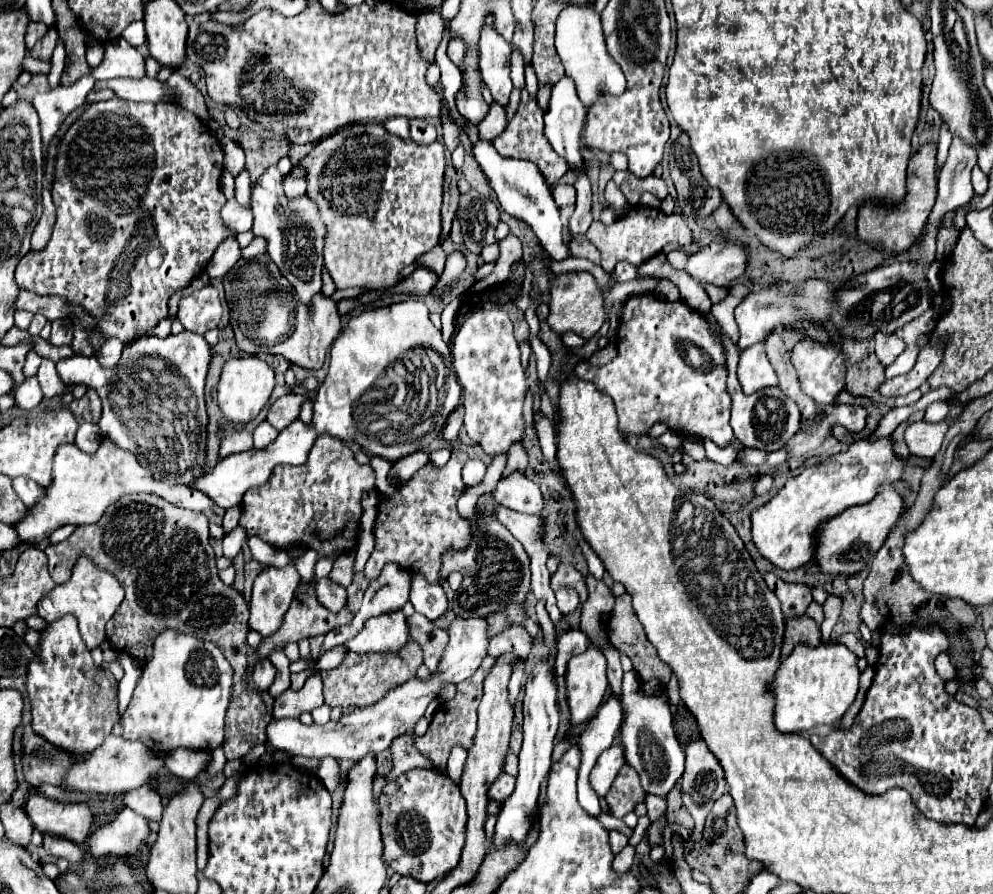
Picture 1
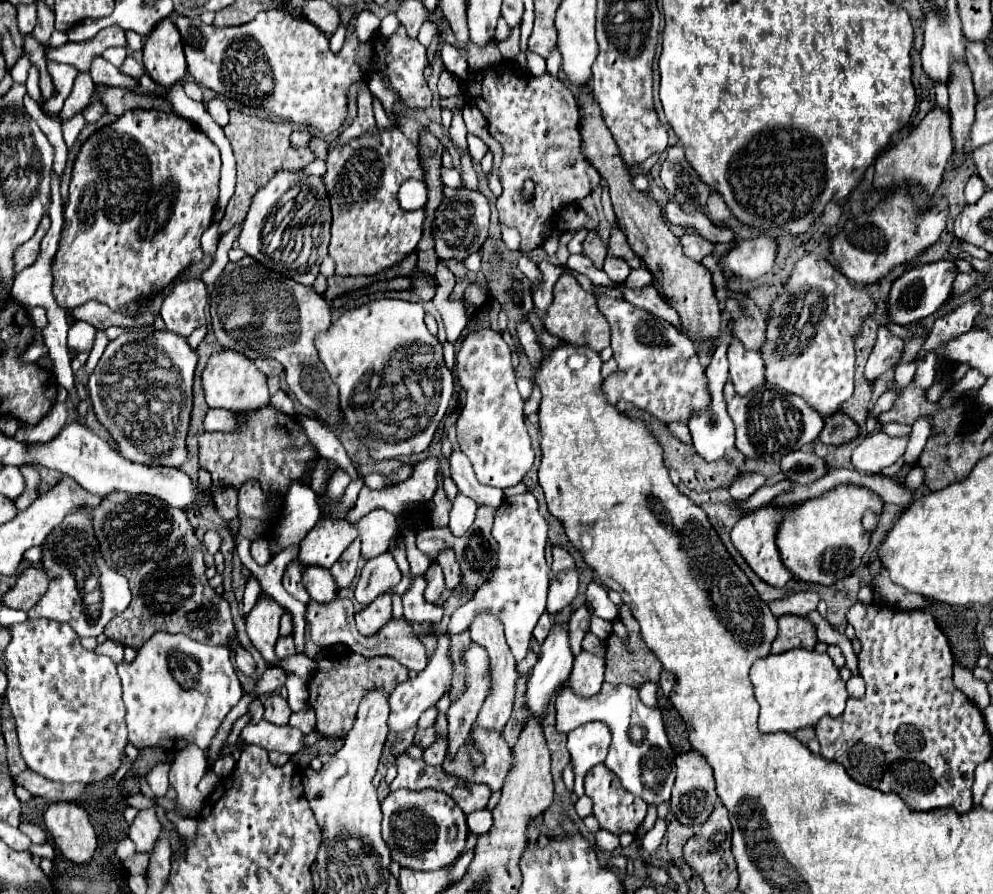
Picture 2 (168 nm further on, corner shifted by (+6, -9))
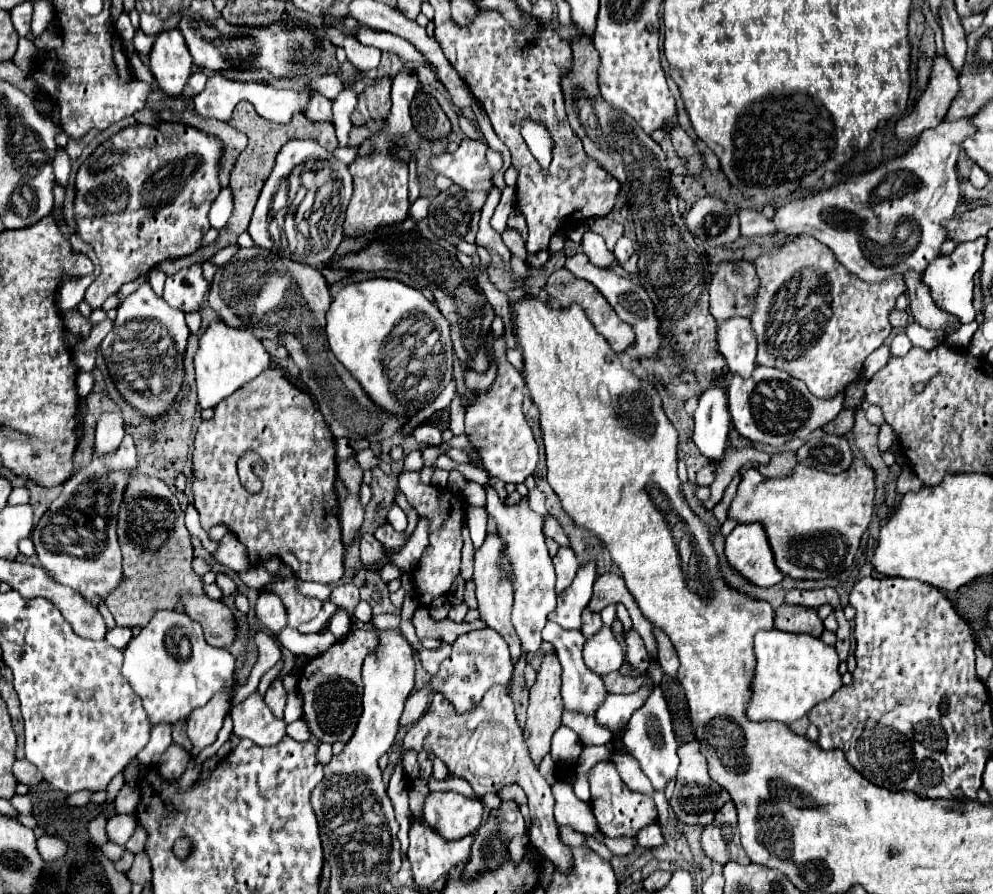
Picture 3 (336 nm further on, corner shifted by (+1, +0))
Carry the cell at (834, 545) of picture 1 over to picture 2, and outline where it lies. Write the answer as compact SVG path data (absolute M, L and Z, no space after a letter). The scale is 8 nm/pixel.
M840 485L822 497L804 501L802 507L798 507L794 515L788 515L778 529L778 549L786 569L800 581L820 585L832 585L850 577L862 563L870 543L870 533L862 525L866 511L882 515L884 503L874 491L856 485Z

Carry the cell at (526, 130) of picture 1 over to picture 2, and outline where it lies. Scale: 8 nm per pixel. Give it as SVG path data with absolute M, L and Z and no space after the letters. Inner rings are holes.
M444 47L442 49L442 61L446 69L456 75L466 91L466 101L476 105L482 115L488 119L488 131L490 135L502 145L504 157L500 163L500 183L502 183L502 195L498 197L498 213L500 221L506 227L514 227L520 233L520 251L528 253L534 247L542 245L546 225L552 225L560 213L560 209L566 203L576 203L578 199L586 197L598 183L600 175L594 171L590 165L588 157L582 151L582 137L578 131L578 107L572 91L566 87L564 81L550 77L548 73L540 79L532 77L530 73L522 73L520 77L516 75L514 61L504 61L492 69L480 71L480 73L468 73L466 61L458 61L458 51L454 47ZM526 179L534 181L534 199L530 203L524 203L518 199L518 191L522 189L522 183Z

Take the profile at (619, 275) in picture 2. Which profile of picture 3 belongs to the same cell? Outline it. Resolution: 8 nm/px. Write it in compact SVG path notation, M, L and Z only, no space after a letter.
M621 238L615 246L615 258L619 262L627 262L633 256L633 252L635 252L635 242L629 238Z

